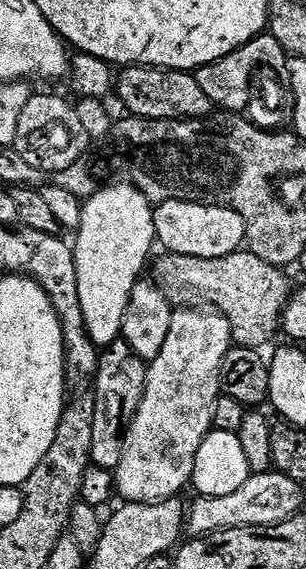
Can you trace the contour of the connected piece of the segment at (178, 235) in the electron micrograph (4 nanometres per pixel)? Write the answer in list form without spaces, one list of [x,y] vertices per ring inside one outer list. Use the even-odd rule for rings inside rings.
[[[170,200],[155,208],[155,238],[160,245],[164,244],[168,253],[193,258],[225,258],[229,254],[240,251],[247,239],[245,222],[241,214],[216,204],[198,204],[188,200]]]

